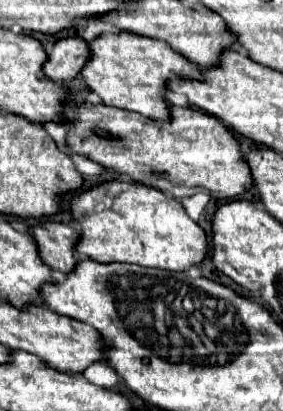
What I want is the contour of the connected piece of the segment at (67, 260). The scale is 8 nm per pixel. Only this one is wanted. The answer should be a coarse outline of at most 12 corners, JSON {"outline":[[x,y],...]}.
{"outline":[[40,221],[32,235],[48,267],[64,275],[78,261],[76,227]]}

